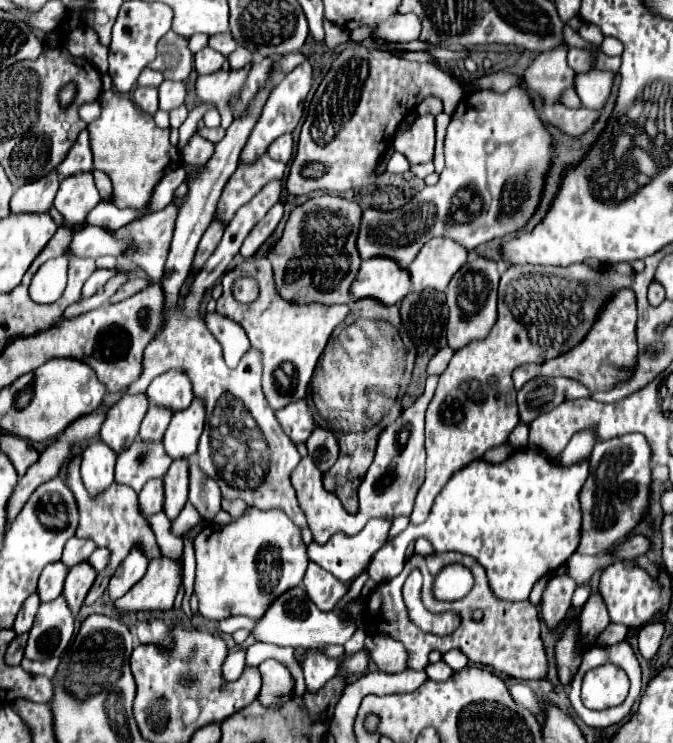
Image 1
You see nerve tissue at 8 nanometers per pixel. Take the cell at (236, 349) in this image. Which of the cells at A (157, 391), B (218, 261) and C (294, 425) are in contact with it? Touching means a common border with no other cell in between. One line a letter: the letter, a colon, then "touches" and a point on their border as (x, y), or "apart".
A: apart
B: touches (221, 346)
C: apart

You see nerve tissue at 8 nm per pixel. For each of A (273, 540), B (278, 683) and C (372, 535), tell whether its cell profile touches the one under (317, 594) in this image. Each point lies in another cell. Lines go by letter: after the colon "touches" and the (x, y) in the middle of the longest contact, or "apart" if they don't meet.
A: touches (305, 573)
B: apart
C: touches (318, 564)

